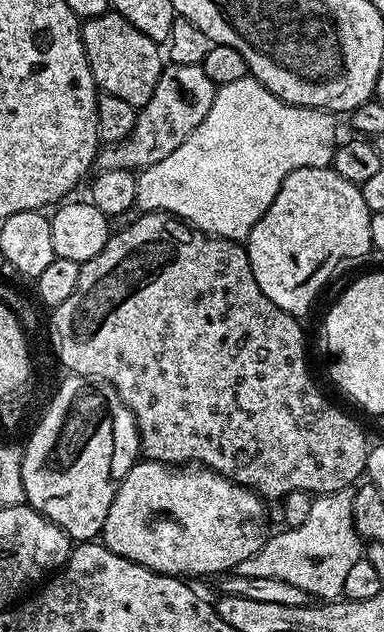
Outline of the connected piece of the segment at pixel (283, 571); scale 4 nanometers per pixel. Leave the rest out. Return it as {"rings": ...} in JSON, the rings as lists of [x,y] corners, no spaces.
{"rings":[[[343,488],[337,492],[325,492],[317,495],[316,500],[308,508],[304,516],[304,524],[292,528],[289,532],[280,532],[269,535],[263,546],[246,562],[242,562],[238,569],[239,575],[250,578],[282,578],[290,582],[290,586],[298,586],[298,590],[308,593],[309,597],[319,598],[324,602],[335,602],[344,595],[346,577],[354,567],[354,562],[362,558],[362,541],[356,532],[352,511],[354,510],[354,491],[352,488]]]}

